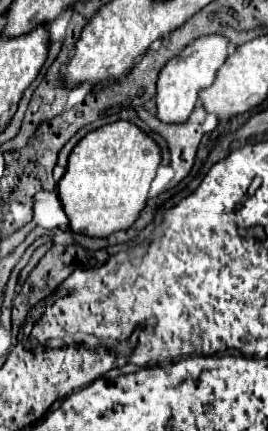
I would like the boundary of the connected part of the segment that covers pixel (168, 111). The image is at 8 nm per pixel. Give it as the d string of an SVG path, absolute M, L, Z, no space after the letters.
M210 33L198 37L194 43L186 45L180 55L170 59L158 77L158 91L156 91L156 115L166 123L184 123L198 101L198 91L210 87L216 77L216 71L222 67L230 53L230 41L220 33Z

